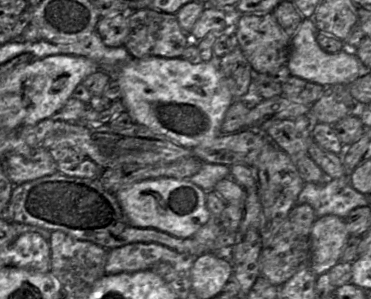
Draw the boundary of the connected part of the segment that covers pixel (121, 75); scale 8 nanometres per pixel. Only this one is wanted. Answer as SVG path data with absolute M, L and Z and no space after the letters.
M151 56L143 59L131 58L128 62L119 65L115 69L112 69L110 72L111 79L116 80L120 88L121 91L120 99L124 103L126 111L130 114L134 122L149 128L155 133L165 135L169 139L174 140L176 143L186 148L193 148L199 146L200 144L206 141L211 141L219 134L228 134L221 132L221 126L224 120L225 113L232 104L232 102L234 101L234 97L228 87L228 84L226 83L225 77L223 76L221 70L216 64L216 57L214 57L211 61L208 62L202 61L200 63L192 63L182 57L167 58Z

